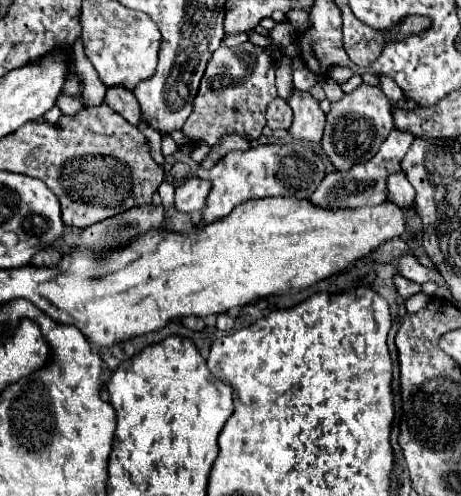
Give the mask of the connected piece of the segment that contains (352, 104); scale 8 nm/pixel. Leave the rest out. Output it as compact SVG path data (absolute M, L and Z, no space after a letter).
M363 83L355 91L347 93L341 101L331 105L331 111L327 113L327 127L321 147L327 159L333 163L333 167L345 171L357 163L369 161L377 153L383 139L387 139L391 129L393 129L393 117L389 99L379 87Z

